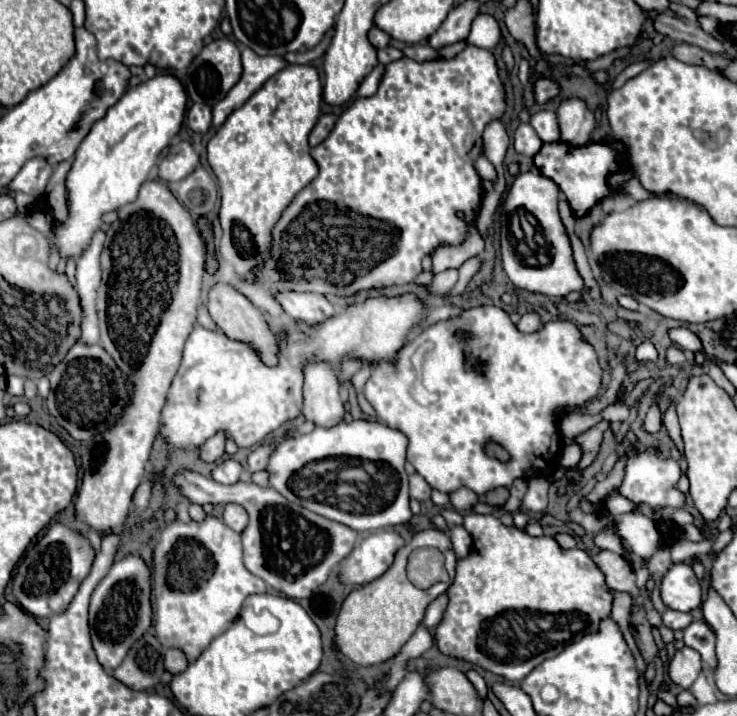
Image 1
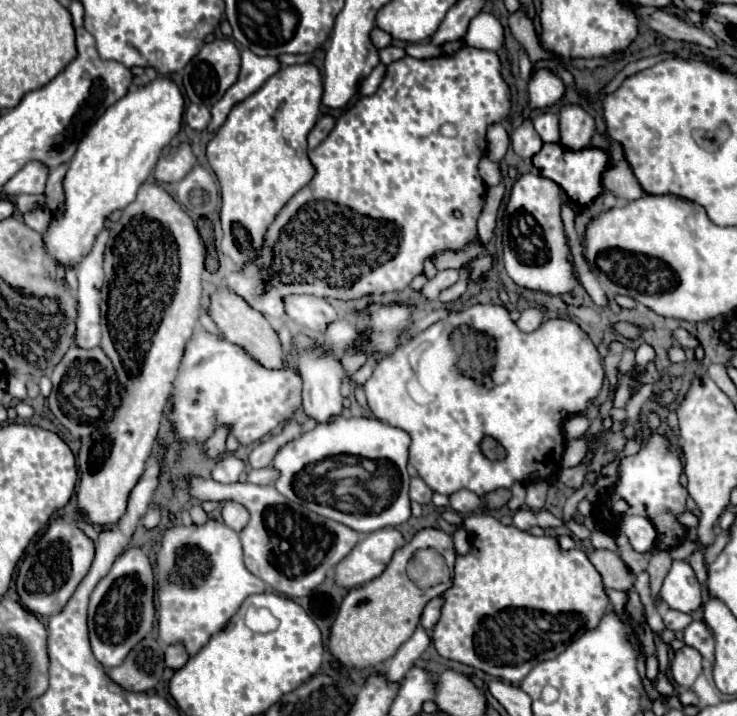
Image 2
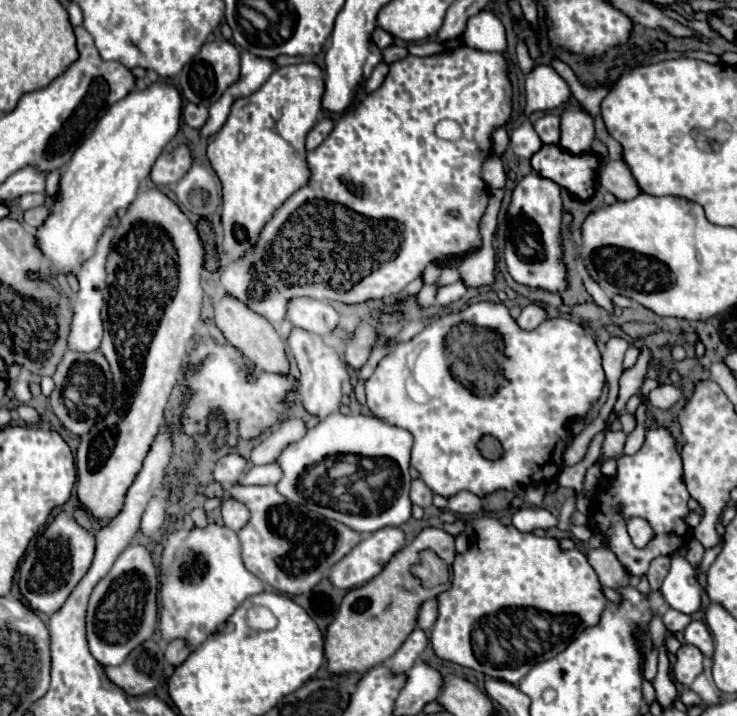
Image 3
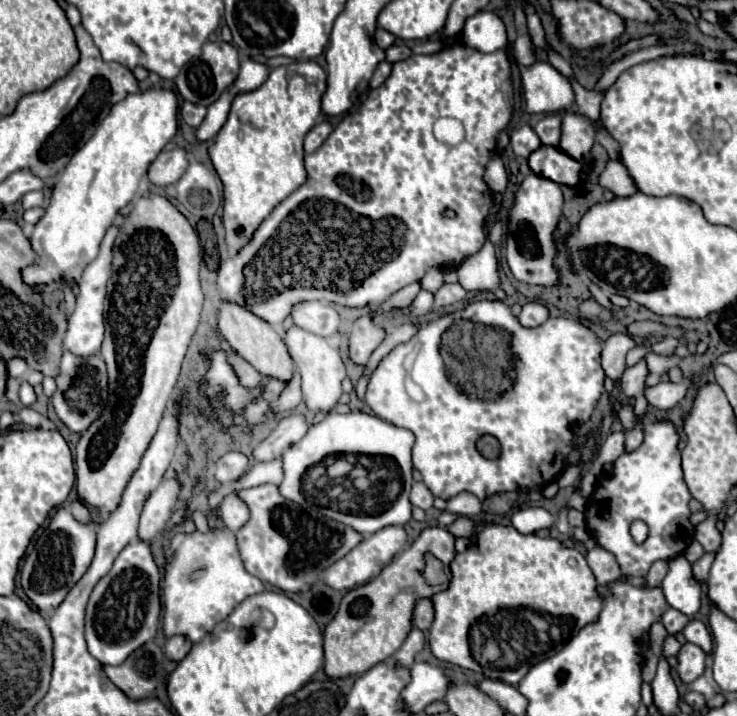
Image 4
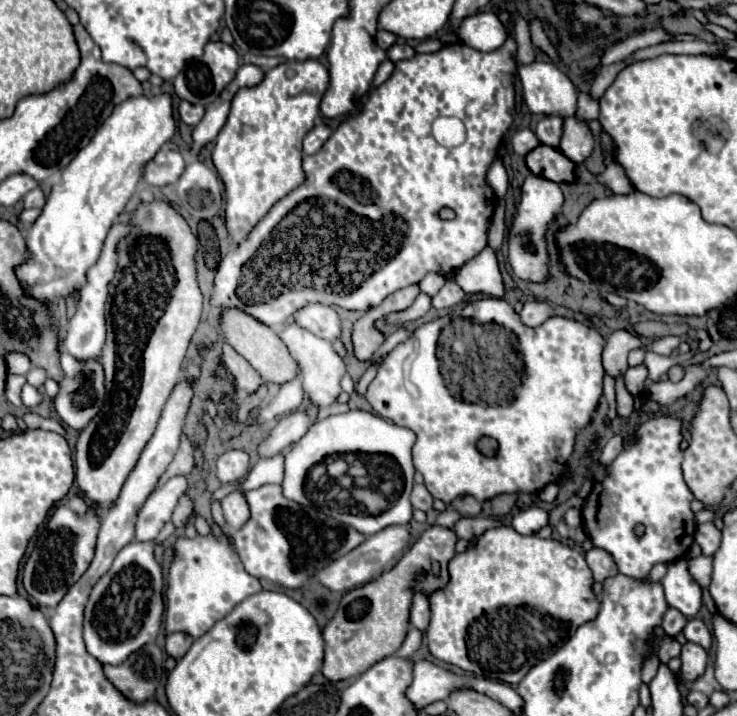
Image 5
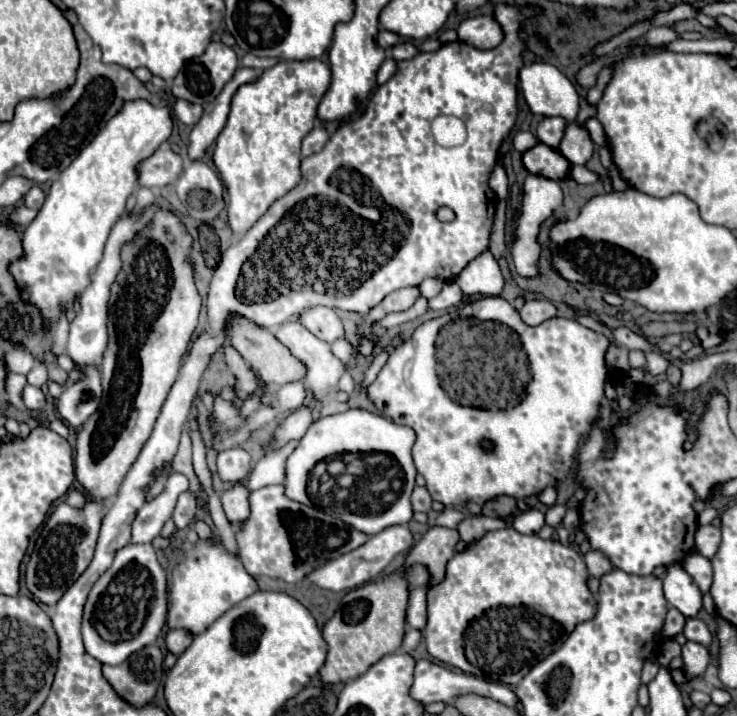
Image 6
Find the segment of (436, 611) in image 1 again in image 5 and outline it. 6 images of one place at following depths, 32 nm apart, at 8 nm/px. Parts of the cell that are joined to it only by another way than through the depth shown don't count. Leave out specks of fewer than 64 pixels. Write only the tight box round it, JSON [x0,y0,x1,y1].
[410,592,430,632]

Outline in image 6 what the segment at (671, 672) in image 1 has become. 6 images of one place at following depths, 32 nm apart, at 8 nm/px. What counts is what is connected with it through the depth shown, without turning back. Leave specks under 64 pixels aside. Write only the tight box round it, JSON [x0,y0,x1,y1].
[682,642,710,680]

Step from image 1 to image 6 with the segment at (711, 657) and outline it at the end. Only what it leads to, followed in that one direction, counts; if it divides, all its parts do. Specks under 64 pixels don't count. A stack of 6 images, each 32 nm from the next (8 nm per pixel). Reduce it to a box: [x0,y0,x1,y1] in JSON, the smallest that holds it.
[684,618,712,646]

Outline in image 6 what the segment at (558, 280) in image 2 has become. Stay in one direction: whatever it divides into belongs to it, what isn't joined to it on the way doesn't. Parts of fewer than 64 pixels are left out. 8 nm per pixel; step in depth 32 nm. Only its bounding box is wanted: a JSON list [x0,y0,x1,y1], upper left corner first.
[512,174,562,278]

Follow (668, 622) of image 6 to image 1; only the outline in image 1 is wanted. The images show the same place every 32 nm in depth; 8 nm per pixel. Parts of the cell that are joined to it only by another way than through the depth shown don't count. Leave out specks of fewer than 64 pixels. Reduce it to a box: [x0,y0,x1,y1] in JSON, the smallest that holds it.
[662,608,692,630]

